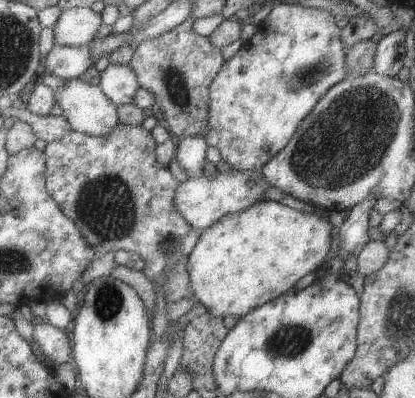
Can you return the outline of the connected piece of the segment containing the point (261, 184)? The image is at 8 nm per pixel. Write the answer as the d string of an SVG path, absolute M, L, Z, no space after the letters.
M260 170L253 172L230 172L218 173L216 177L206 178L201 175L197 178L186 179L179 182L179 186L173 192L173 206L177 214L183 218L191 228L201 232L227 214L240 212L263 199L263 192L269 184L263 180Z

